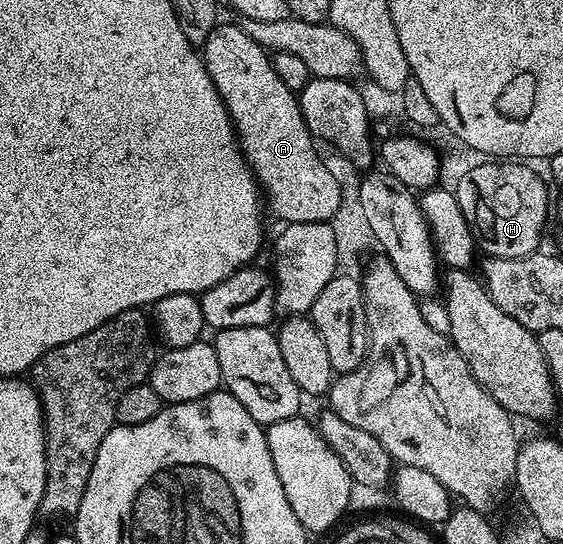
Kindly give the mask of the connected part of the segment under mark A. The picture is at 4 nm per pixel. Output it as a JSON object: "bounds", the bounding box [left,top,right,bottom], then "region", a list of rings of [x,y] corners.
{"bounds":[202,22,342,224],"region":[[[221,22],[202,44],[202,58],[204,68],[208,70],[208,75],[214,81],[226,105],[228,116],[232,119],[236,137],[240,140],[240,152],[244,155],[252,174],[256,176],[257,183],[260,184],[267,210],[269,207],[278,218],[284,219],[285,224],[326,223],[332,220],[339,202],[342,201],[342,189],[330,170],[326,169],[321,153],[316,152],[317,144],[308,132],[308,126],[302,117],[297,92],[291,91],[286,81],[282,81],[282,77],[274,73],[269,52],[260,47],[258,41],[250,38],[239,22]]]}

